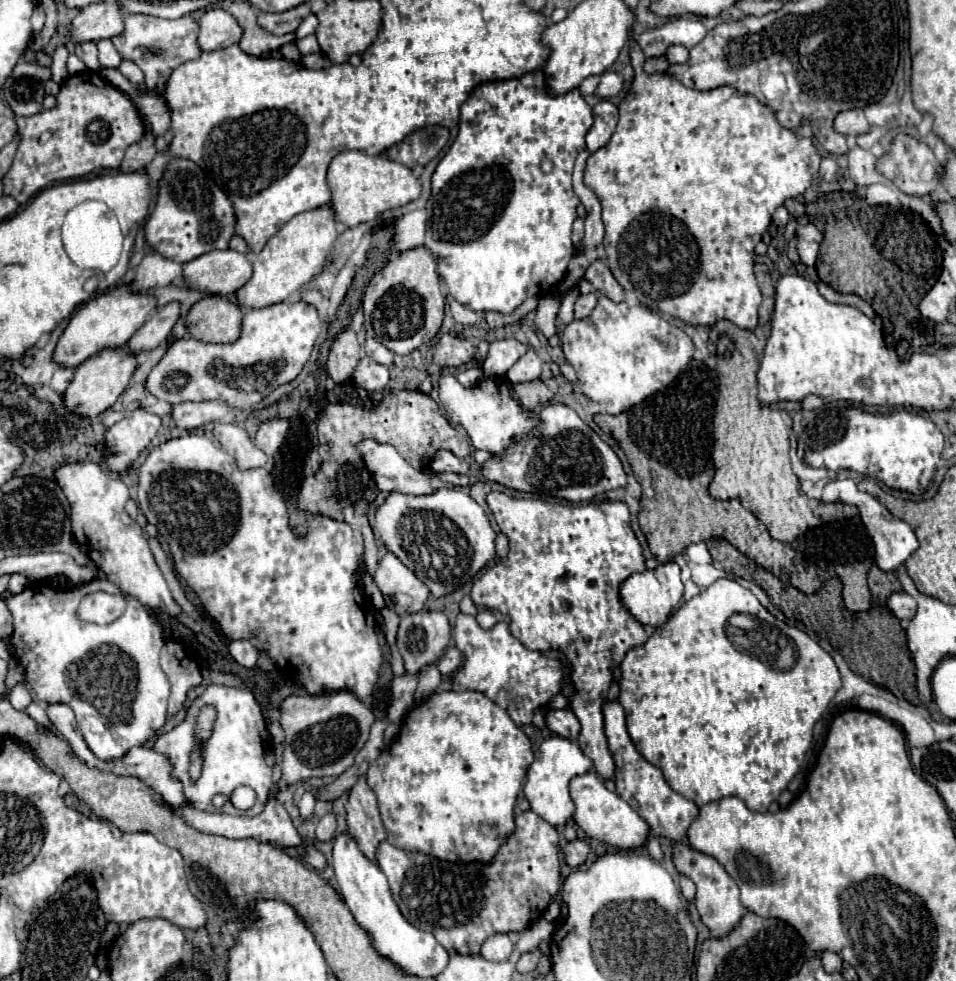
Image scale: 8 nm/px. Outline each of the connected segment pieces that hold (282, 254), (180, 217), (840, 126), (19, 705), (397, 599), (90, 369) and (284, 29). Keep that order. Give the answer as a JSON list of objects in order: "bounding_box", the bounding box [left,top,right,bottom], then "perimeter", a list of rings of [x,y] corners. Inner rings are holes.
[{"bounding_box":[236,205,340,309],"perimeter":[[[322,205],[318,209],[300,213],[292,217],[268,243],[266,247],[252,257],[254,273],[250,281],[236,291],[236,299],[240,305],[260,309],[268,305],[282,303],[288,295],[300,291],[306,283],[322,273],[326,263],[330,261],[332,245],[340,235],[332,205]]]},{"bounding_box":[144,159,236,263],"perimeter":[[[172,159],[160,181],[156,207],[144,227],[150,247],[172,261],[188,263],[202,253],[228,249],[230,239],[236,235],[234,227],[236,213],[232,201],[228,201],[228,195],[214,183],[214,179],[204,175],[204,171],[190,159]]]},{"bounding_box":[834,109,870,135],"perimeter":[[[852,109],[852,111],[844,111],[836,117],[834,129],[842,135],[864,135],[870,131],[870,123],[866,121],[862,109]]]},{"bounding_box":[10,683,32,711],"perimeter":[[[18,683],[18,685],[12,689],[12,693],[10,693],[10,703],[12,703],[14,709],[20,709],[20,711],[24,711],[24,709],[32,703],[32,695],[30,695],[30,691],[24,687],[24,683]]]},{"bounding_box":[374,551,430,615],"perimeter":[[[390,551],[378,561],[374,583],[382,591],[386,607],[398,615],[422,611],[430,595],[428,587]]]},{"bounding_box":[64,347,136,417],"perimeter":[[[114,347],[114,349],[104,349],[96,355],[92,355],[88,361],[84,361],[76,373],[68,389],[64,391],[64,403],[68,411],[76,411],[78,415],[84,417],[96,417],[104,413],[110,405],[116,403],[116,399],[124,393],[128,387],[134,371],[136,371],[136,353],[132,353],[126,347]]]},{"bounding_box":[258,1,312,35],"perimeter":[[[304,1],[298,7],[288,9],[288,11],[282,11],[282,13],[260,13],[258,15],[258,23],[266,31],[270,31],[274,35],[286,35],[286,33],[296,31],[296,27],[300,25],[300,21],[306,15],[310,15],[310,13],[312,13],[310,1]]]}]

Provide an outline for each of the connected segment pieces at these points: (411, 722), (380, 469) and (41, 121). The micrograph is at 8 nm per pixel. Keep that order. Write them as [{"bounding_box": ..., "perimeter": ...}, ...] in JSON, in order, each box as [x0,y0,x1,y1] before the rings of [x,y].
[{"bounding_box":[366,691,534,863],"perimeter":[[[442,691],[442,693],[434,693],[428,701],[424,701],[422,705],[418,705],[416,709],[412,709],[406,715],[406,719],[402,721],[400,735],[368,767],[366,781],[378,797],[378,807],[382,807],[382,823],[384,823],[386,833],[388,833],[388,843],[392,843],[404,851],[418,851],[418,853],[432,855],[432,857],[438,857],[444,861],[466,861],[466,863],[468,861],[484,861],[484,863],[488,863],[488,861],[492,861],[498,847],[514,831],[516,797],[524,785],[524,777],[526,777],[526,771],[528,771],[532,761],[534,761],[534,755],[530,749],[528,737],[522,733],[522,729],[518,729],[514,725],[514,721],[508,717],[508,713],[504,709],[500,709],[494,701],[484,697],[484,693],[480,693],[480,691],[458,691],[458,693],[456,691]]]},{"bounding_box":[358,441,436,495],"perimeter":[[[362,441],[358,451],[364,457],[366,467],[372,471],[380,491],[398,491],[404,495],[428,495],[436,491],[432,487],[432,475],[424,469],[412,469],[392,445]]]},{"bounding_box":[2,71,144,205],"perimeter":[[[84,71],[84,73],[70,75],[60,85],[60,93],[56,99],[58,103],[54,109],[42,109],[32,117],[16,117],[20,143],[18,143],[16,157],[2,179],[2,185],[4,185],[4,195],[14,197],[22,205],[54,183],[80,179],[98,169],[118,169],[126,149],[144,135],[144,121],[138,109],[124,93],[108,85],[108,81],[104,81],[104,77],[98,71]]]}]

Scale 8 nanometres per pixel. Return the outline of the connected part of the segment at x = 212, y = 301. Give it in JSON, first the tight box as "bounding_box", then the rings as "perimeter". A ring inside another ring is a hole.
{"bounding_box":[186,295,242,343],"perimeter":[[[206,295],[186,315],[192,337],[206,343],[234,343],[242,333],[242,307],[224,297]]]}

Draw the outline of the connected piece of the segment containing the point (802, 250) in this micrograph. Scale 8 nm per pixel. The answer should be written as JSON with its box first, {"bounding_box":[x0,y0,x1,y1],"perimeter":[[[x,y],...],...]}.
{"bounding_box":[796,223,822,267],"perimeter":[[[808,223],[808,225],[802,225],[796,231],[796,239],[798,239],[798,255],[800,255],[800,261],[804,265],[812,267],[814,261],[816,261],[816,255],[818,255],[822,233],[812,223]]]}

